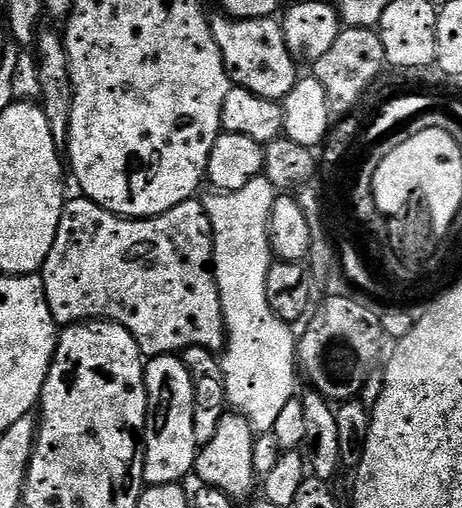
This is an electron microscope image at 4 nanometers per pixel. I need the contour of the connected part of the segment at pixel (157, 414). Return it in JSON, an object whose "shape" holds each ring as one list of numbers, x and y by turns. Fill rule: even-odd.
{"shape":[[179,355,153,356,147,361,144,381,148,391,150,430,144,434,144,482,179,484,193,475,198,455,194,438,194,386]]}

